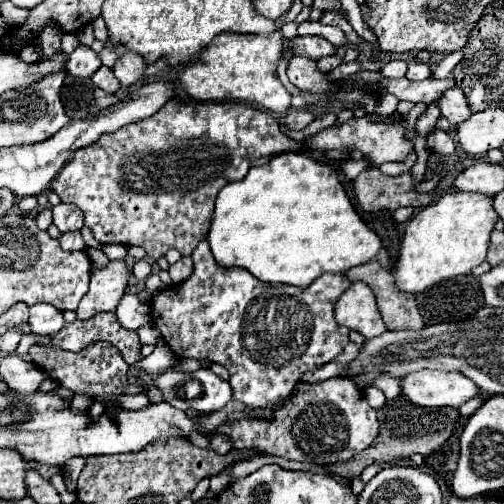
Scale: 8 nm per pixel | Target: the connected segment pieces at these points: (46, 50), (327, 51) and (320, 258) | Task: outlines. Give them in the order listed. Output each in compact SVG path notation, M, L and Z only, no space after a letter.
M45 26L45 30L39 36L41 46L41 58L51 58L55 54L61 54L61 30L57 26Z
M297 36L289 40L289 46L295 48L297 56L309 56L315 60L335 54L335 46L327 42L323 36Z
M285 152L263 166L253 166L243 180L221 188L215 200L207 242L219 266L245 268L263 282L297 288L307 288L325 272L345 272L353 266L365 264L381 248L379 236L359 218L353 204L349 202L339 182L337 170L295 152Z

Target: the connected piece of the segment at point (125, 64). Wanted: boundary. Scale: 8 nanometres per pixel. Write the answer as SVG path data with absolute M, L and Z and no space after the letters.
M127 50L127 52L119 54L119 58L111 70L123 86L133 86L143 76L145 68L147 68L147 64L143 62L143 58L139 54Z

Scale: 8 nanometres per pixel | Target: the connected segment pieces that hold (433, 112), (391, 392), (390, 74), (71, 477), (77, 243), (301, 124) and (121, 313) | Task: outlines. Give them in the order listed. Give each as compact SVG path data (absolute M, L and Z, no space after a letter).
M431 102L431 106L427 106L425 114L421 114L419 120L417 120L417 132L421 136L427 136L431 130L435 130L435 124L437 124L437 118L439 116L441 116L439 104L437 102Z
M381 376L381 378L377 378L373 384L375 384L379 390L383 390L383 394L385 394L387 400L393 400L393 398L399 396L399 392L401 392L401 384L399 384L397 378Z
M391 60L383 66L381 74L385 78L403 78L405 76L405 70L407 70L407 64L403 60Z
M79 456L67 460L67 464L63 466L63 478L65 478L65 484L71 492L75 490L75 484L77 484L77 478L79 478L83 466L85 466L85 458L79 458Z
M75 230L75 232L65 232L61 238L59 238L59 242L61 242L61 248L63 250L85 250L85 242L83 242L83 236L81 236L81 232L79 230Z
M289 110L285 116L285 126L289 130L303 130L307 124L311 124L315 118L313 112L307 110Z
M125 294L119 304L117 304L117 320L123 328L127 330L139 330L141 326L151 322L151 314L149 314L149 306L143 304L135 294Z

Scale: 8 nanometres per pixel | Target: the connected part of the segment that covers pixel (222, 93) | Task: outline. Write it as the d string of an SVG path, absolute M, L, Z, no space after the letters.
M273 32L271 36L261 34L219 34L213 44L199 56L197 62L187 64L179 72L179 82L187 90L187 94L199 102L225 102L225 100L247 100L263 106L269 112L285 114L291 108L291 94L277 78L277 64L283 56L283 36L281 32Z

